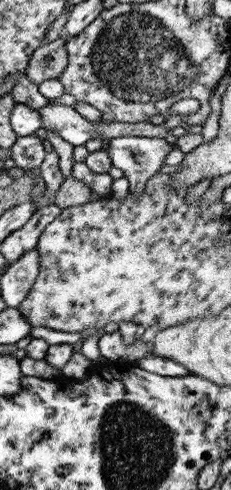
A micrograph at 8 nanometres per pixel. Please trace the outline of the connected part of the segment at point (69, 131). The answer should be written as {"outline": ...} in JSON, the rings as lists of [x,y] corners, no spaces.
{"outline":[[[50,102],[37,110],[45,129],[51,129],[76,147],[84,145],[96,135],[102,135],[111,140],[115,137],[159,137],[165,138],[168,130],[163,124],[154,125],[148,121],[122,124],[120,122],[93,122],[84,119],[72,106],[58,102]]]}

